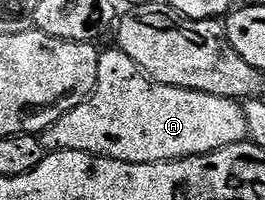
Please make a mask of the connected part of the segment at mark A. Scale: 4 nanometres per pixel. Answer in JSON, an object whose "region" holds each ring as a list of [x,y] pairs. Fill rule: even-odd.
{"region":[[[111,48],[100,58],[96,66],[96,87],[85,97],[78,108],[68,110],[66,116],[59,118],[50,128],[39,135],[45,151],[81,150],[87,154],[97,154],[110,160],[150,164],[151,162],[173,162],[179,158],[194,158],[209,154],[227,146],[245,141],[248,125],[243,105],[235,98],[210,96],[197,90],[187,90],[177,86],[167,86],[153,82],[126,52]]]}

